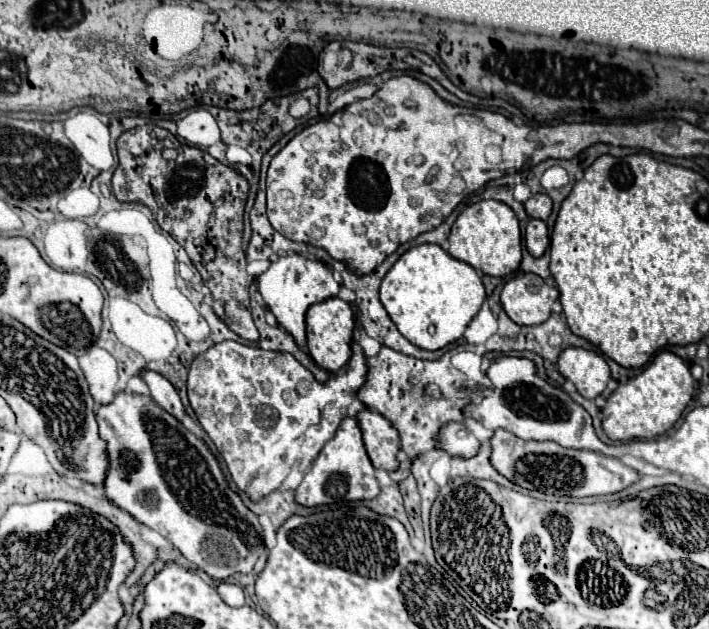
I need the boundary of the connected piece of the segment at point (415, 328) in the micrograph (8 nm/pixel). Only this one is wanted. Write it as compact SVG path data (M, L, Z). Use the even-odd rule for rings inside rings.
M423 243L423 245L415 245L407 249L381 281L381 303L387 309L391 321L397 325L399 333L407 337L411 343L415 343L417 347L431 349L431 351L447 347L449 343L455 343L457 339L461 339L465 327L471 323L473 315L477 315L483 301L485 301L485 287L477 271L471 265L451 257L443 247L431 245L431 243ZM431 323L437 327L435 335L427 331Z

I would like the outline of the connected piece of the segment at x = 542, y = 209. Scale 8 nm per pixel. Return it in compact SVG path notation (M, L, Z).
M537 193L525 201L525 211L529 217L535 219L547 219L551 215L551 197L547 193Z

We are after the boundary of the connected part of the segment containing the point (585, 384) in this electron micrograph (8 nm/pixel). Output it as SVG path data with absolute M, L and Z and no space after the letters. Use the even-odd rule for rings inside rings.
M567 347L563 349L557 365L563 377L573 381L573 385L585 399L595 399L597 395L601 395L607 387L607 381L611 379L607 361L593 349Z

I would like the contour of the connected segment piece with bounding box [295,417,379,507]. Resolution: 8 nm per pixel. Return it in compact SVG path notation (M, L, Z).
M345 417L339 431L333 439L325 443L311 469L305 473L305 479L295 489L295 499L301 505L313 507L323 503L335 503L341 499L357 501L357 499L373 499L379 495L379 485L375 479L375 469L367 457L363 435L357 417Z

